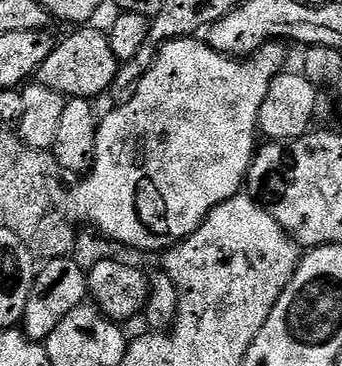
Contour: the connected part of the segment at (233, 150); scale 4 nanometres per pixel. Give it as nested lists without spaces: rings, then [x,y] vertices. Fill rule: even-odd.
[[[188,38],[186,40],[170,40],[159,49],[159,56],[153,62],[153,66],[139,80],[135,87],[135,93],[129,98],[129,102],[112,107],[112,112],[105,115],[99,122],[99,133],[97,134],[97,150],[95,161],[90,172],[82,177],[83,180],[76,188],[73,188],[73,204],[79,207],[79,212],[100,232],[127,248],[136,248],[139,252],[156,252],[162,254],[175,244],[187,240],[205,222],[205,218],[221,202],[225,202],[240,195],[244,191],[243,179],[248,179],[251,171],[251,159],[257,151],[255,134],[259,129],[259,115],[261,114],[262,103],[269,93],[270,83],[276,75],[282,73],[288,67],[287,64],[288,45],[281,40],[268,40],[254,52],[253,58],[235,59],[219,52],[211,47],[210,43],[199,41],[199,38]]]

